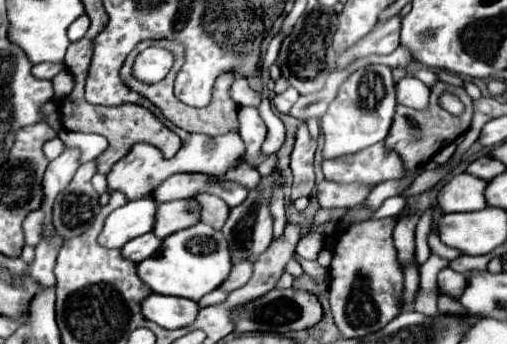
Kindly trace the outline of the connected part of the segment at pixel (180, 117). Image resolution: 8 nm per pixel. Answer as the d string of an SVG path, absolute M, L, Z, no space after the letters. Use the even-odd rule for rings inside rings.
M161 39L159 40L148 40L140 42L137 47L128 55L125 60L121 70L120 77L132 91L138 91L138 93L142 93L146 99L150 99L154 105L158 105L160 107L160 111L168 117L168 121L172 121L172 123L176 123L178 127L182 127L182 129L186 129L186 131L190 131L190 133L204 133L204 135L224 135L224 133L230 133L232 129L236 131L238 129L238 105L230 99L230 95L228 95L228 89L230 89L230 85L232 85L232 81L236 79L236 71L224 71L224 73L220 73L220 77L216 79L216 83L214 83L214 97L212 97L212 101L210 101L210 105L208 107L204 107L204 109L196 109L196 107L188 107L188 105L184 105L184 103L180 103L180 99L176 99L174 97L174 93L172 93L172 79L176 77L176 73L178 73L178 69L180 69L180 65L182 65L182 61L184 61L184 51L182 51L184 47L177 41ZM155 46L156 47L168 47L174 55L176 55L176 65L172 67L172 71L170 71L170 75L166 77L166 79L162 79L160 83L156 83L156 85L142 85L142 83L138 83L132 75L130 75L130 67L134 64L136 57L144 51L144 49L148 47Z

